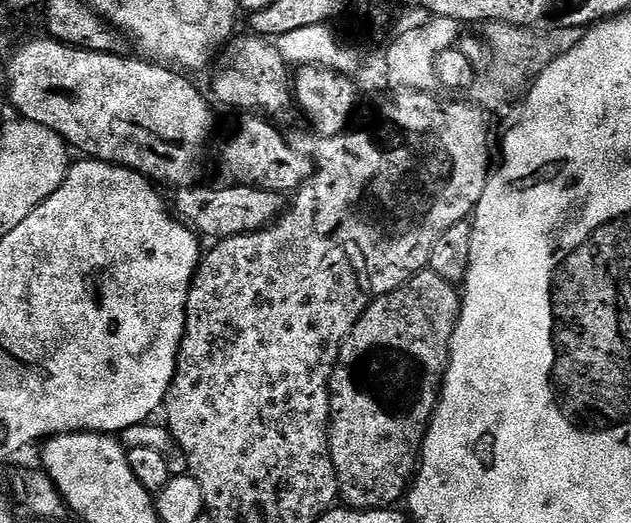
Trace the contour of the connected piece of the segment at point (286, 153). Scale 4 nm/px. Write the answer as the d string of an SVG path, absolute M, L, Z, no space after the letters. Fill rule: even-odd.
M243 115L235 134L223 149L223 167L232 182L254 185L257 189L271 189L274 193L290 194L297 191L315 174L316 158L303 149L290 145L279 129L270 125L270 120L259 115Z

